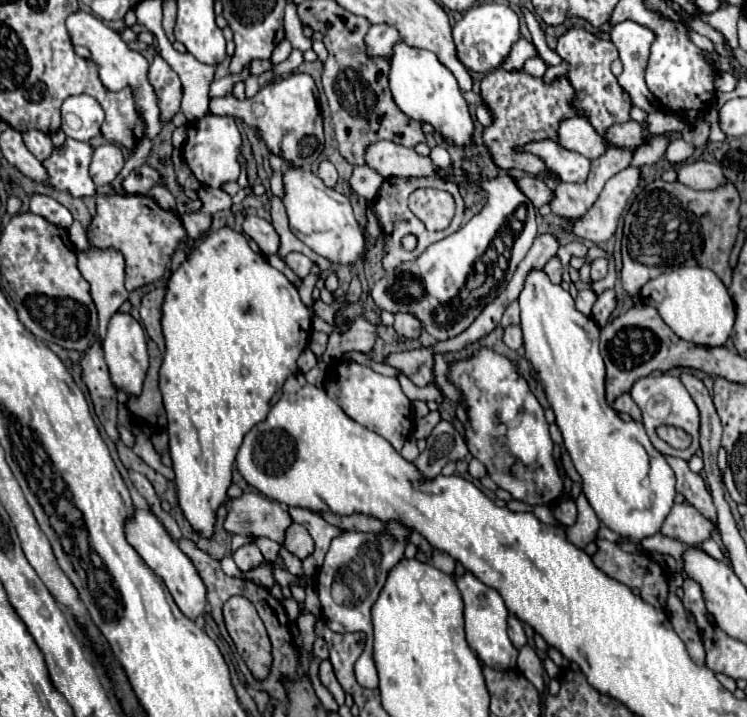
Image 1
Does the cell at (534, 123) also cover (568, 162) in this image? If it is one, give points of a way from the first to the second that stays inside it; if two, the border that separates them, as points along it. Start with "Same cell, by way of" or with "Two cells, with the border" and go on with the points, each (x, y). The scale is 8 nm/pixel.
Two cells, with the border (557, 178), (557, 174), (550, 170), (548, 165), (545, 165), (545, 161), (534, 153), (525, 151), (524, 146), (544, 140), (560, 142)

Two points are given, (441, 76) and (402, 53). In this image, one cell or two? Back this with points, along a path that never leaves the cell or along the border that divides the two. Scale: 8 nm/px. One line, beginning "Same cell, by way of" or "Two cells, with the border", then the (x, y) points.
Same cell, by way of (420, 73)

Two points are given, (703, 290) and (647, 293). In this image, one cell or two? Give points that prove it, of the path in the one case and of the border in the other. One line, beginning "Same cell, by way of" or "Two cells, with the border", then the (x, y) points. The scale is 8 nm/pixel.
Same cell, by way of (668, 277), (654, 283)

